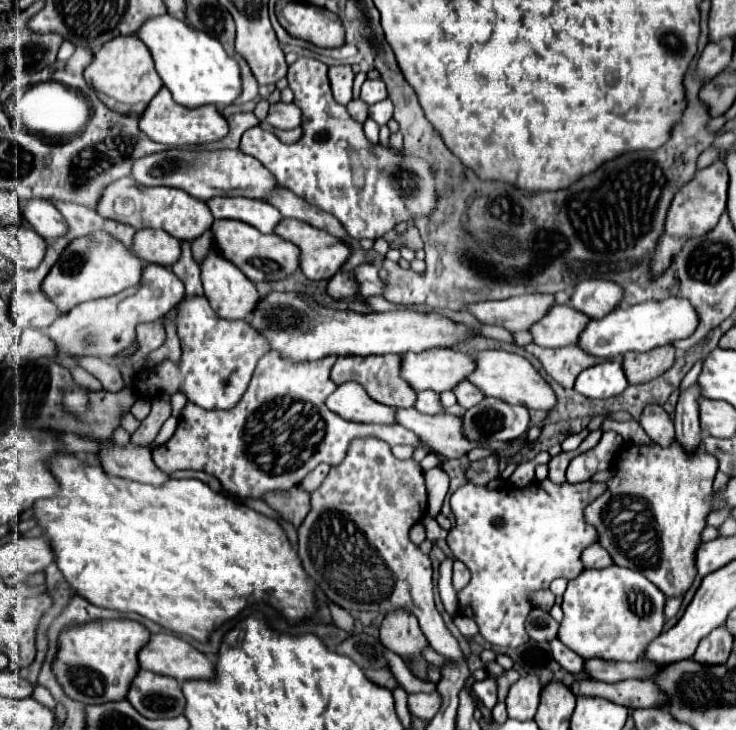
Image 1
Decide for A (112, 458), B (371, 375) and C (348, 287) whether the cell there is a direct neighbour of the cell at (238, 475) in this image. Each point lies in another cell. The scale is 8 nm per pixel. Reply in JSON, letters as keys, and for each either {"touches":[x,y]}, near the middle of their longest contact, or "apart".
{"A":{"touches":[156,464]},"B":{"touches":[330,372]},"C":"apart"}

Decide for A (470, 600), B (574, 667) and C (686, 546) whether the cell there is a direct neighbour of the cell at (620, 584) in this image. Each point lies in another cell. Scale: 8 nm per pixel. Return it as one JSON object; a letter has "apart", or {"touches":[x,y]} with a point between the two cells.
{"A":{"touches":[577,575]},"B":{"touches":[570,648]},"C":{"touches":[643,576]}}

